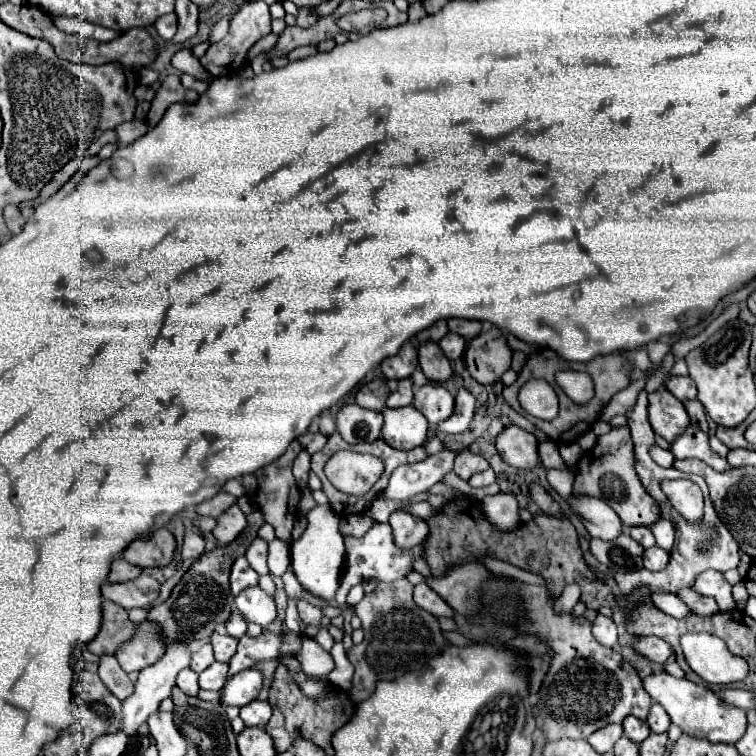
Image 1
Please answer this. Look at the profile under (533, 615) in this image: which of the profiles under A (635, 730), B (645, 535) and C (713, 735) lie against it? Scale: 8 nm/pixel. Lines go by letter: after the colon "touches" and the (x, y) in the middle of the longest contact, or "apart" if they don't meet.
A: touches (635, 716)
B: apart
C: touches (646, 691)

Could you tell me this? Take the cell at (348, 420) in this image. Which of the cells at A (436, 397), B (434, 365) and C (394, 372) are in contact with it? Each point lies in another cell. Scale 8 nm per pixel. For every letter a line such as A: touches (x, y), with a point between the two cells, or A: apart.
A: apart
B: apart
C: apart

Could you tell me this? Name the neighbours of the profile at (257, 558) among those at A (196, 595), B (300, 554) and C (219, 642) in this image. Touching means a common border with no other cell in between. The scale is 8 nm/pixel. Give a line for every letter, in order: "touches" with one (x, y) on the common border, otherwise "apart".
A: touches (248, 544)
B: apart
C: apart

